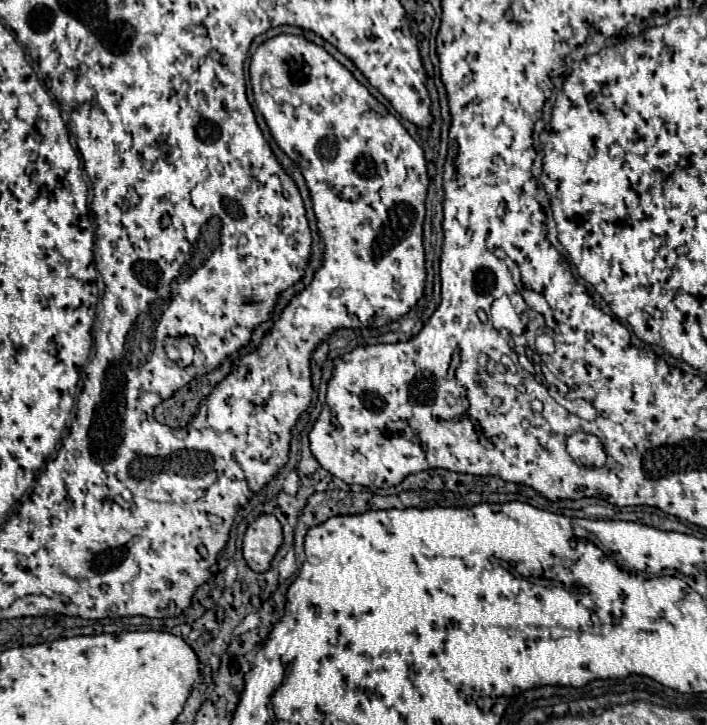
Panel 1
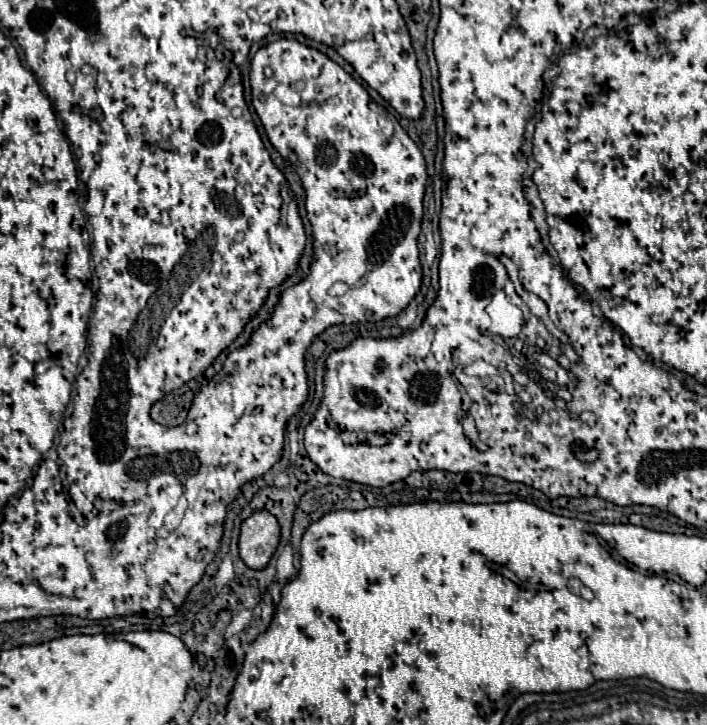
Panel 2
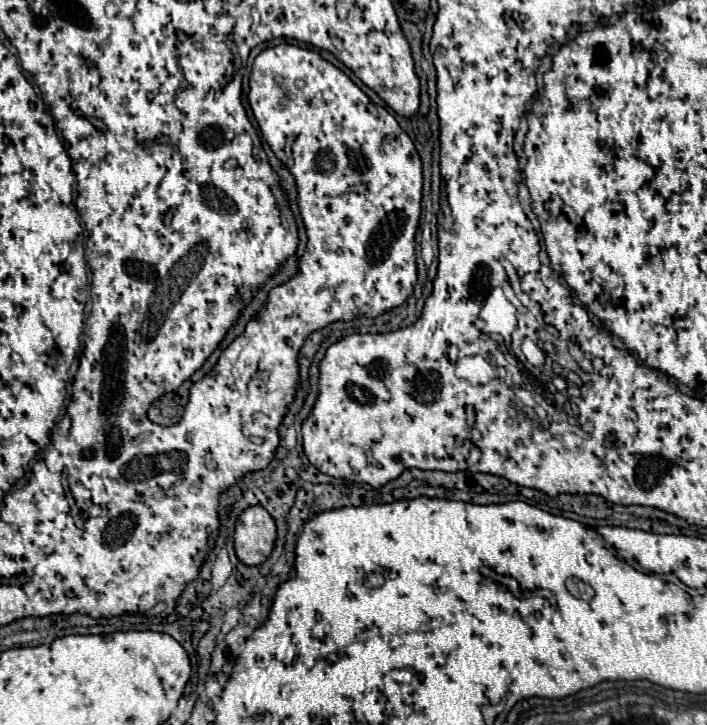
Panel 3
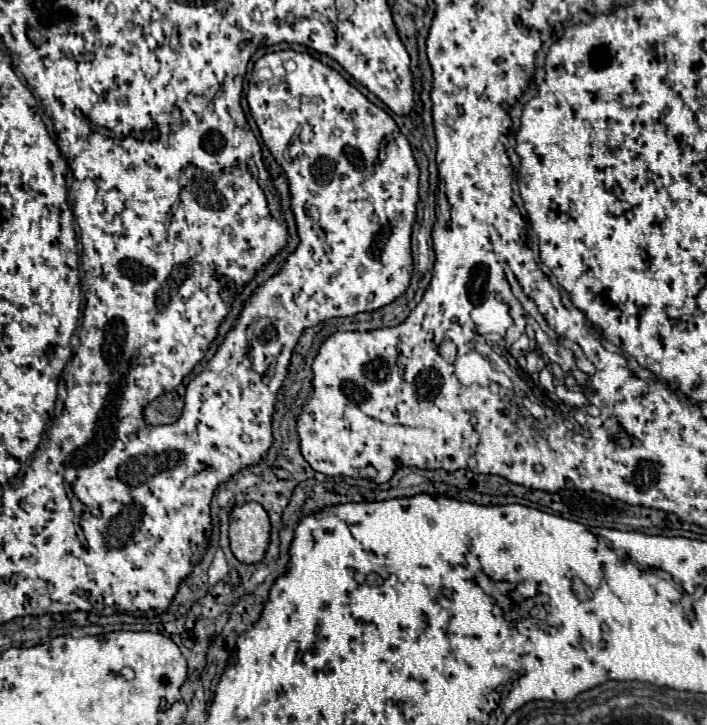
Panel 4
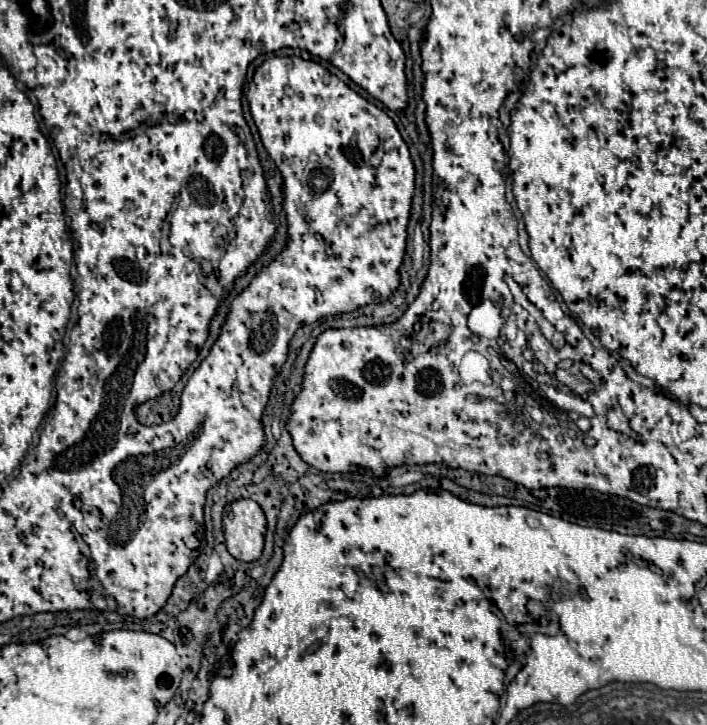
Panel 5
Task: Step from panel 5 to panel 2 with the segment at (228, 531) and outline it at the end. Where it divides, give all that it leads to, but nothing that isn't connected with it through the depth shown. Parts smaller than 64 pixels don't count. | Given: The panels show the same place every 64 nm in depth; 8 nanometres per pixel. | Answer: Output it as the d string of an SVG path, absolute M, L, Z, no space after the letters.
M266 510L254 512L240 530L240 556L254 570L266 568L280 542L280 526L276 516Z

